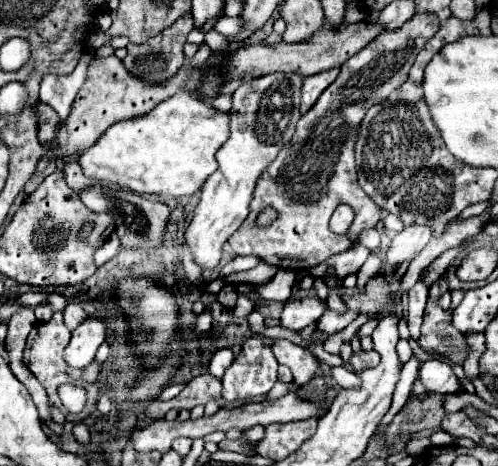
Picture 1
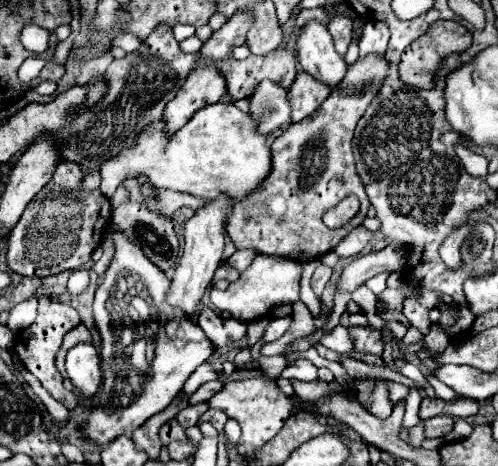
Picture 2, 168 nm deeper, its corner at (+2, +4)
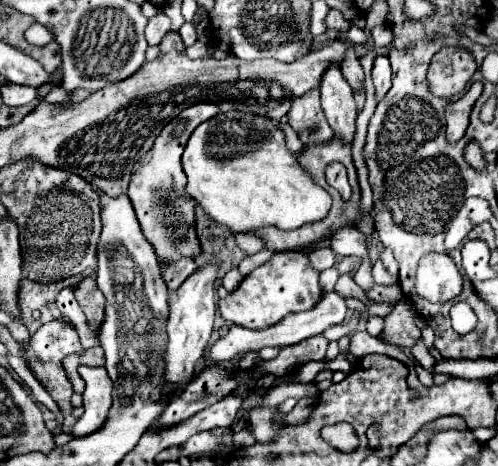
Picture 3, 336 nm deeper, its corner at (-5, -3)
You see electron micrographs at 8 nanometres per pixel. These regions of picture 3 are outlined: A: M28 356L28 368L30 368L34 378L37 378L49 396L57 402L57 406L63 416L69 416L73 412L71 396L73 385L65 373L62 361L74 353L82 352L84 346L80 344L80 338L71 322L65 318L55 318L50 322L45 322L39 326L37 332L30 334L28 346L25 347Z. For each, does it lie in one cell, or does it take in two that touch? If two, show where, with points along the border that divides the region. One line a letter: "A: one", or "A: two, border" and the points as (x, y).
A: one

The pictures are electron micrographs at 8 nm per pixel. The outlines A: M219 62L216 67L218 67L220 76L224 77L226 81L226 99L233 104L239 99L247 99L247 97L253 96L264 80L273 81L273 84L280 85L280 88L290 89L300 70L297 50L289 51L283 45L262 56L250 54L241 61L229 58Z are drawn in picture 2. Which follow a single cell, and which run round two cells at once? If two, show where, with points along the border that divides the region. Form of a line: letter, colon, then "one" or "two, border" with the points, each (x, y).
A: one

